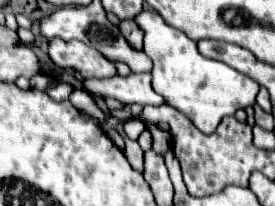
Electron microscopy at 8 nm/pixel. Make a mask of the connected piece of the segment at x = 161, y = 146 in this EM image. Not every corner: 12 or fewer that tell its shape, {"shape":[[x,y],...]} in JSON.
{"shape":[[149,121],[143,123],[153,135],[153,151],[163,155],[171,149],[171,137]]}

